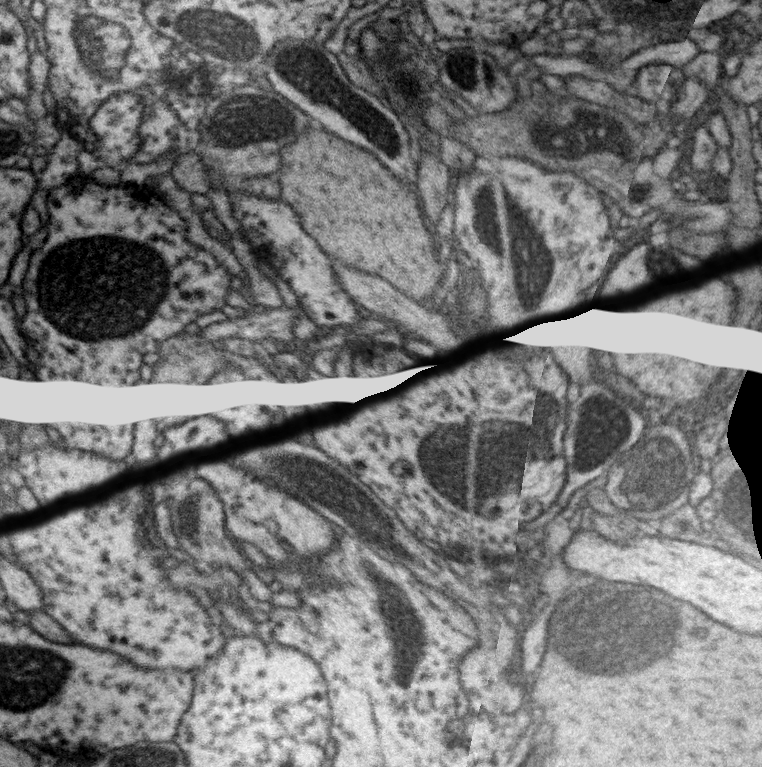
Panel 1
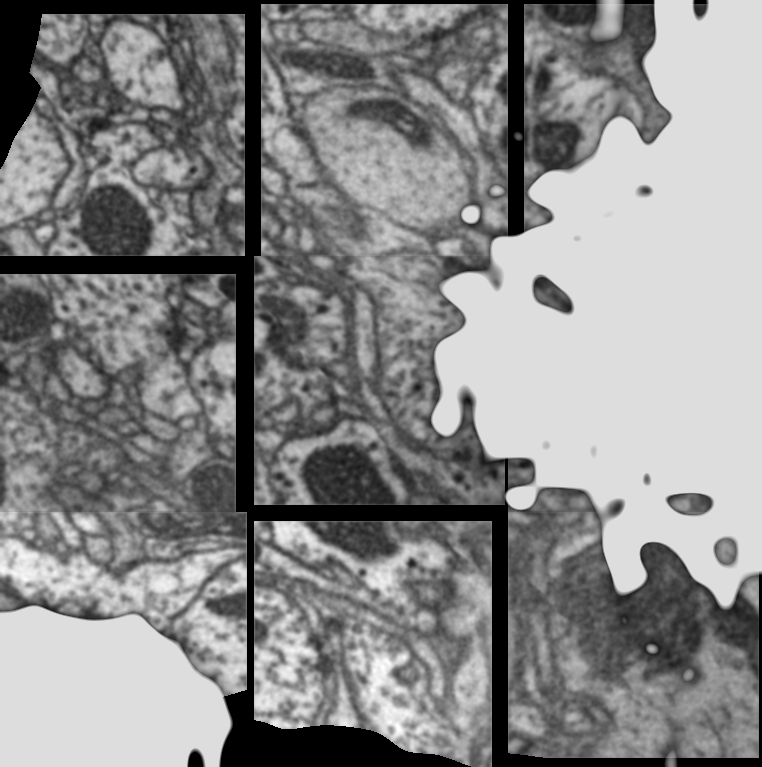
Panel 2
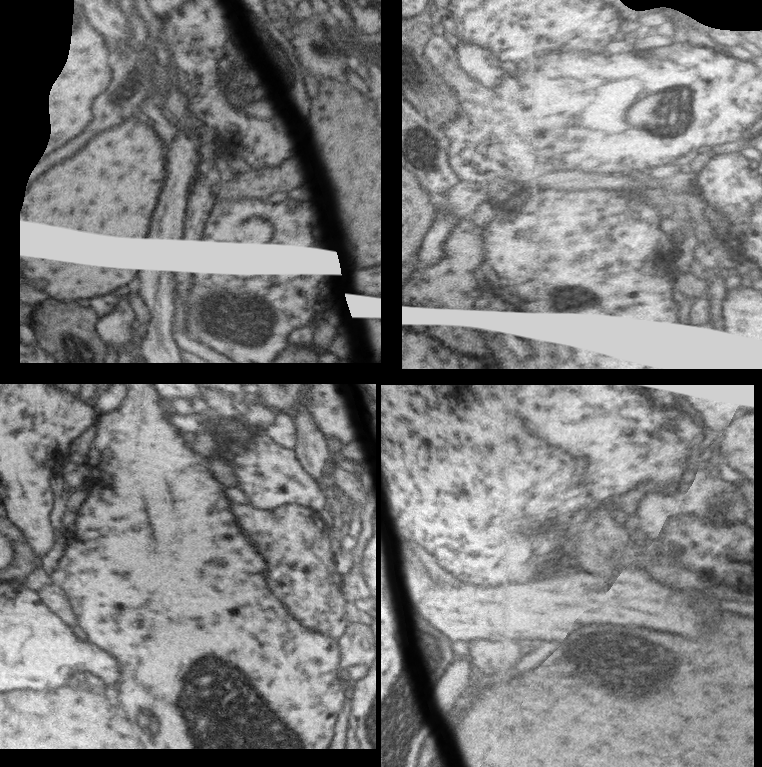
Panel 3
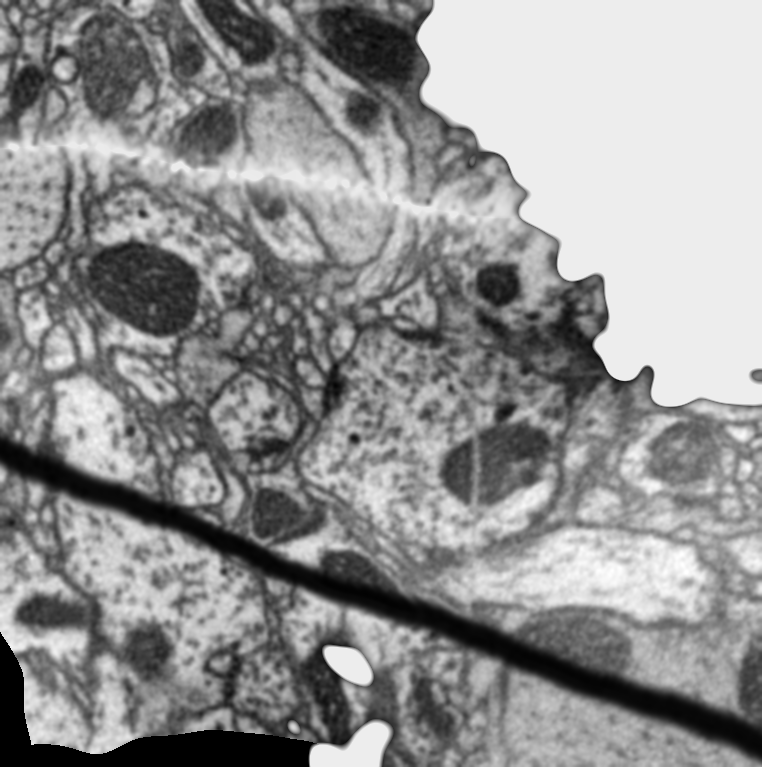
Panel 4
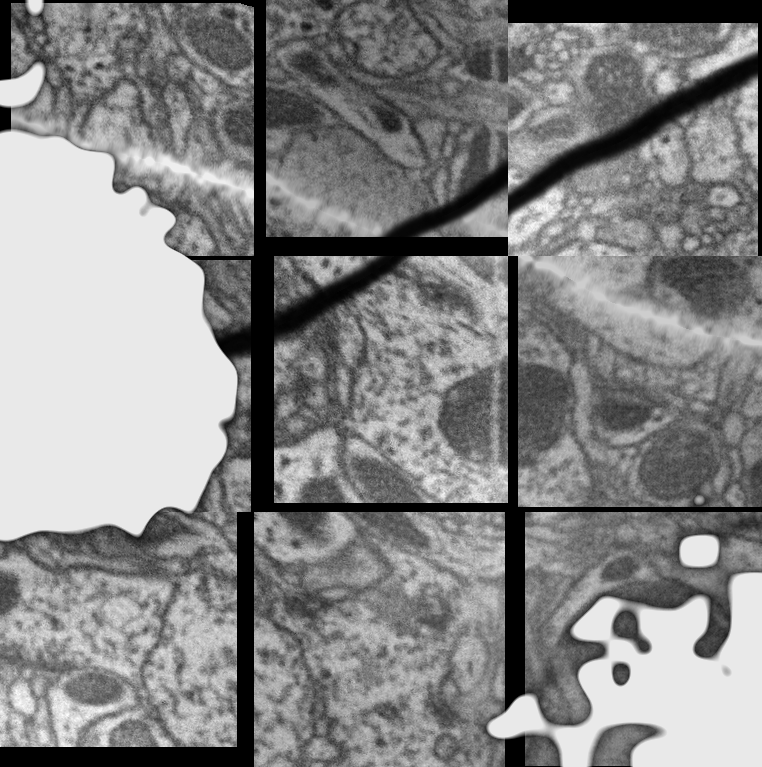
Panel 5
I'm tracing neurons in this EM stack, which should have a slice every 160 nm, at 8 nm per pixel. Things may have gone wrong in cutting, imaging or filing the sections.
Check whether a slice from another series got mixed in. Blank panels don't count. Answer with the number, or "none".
none

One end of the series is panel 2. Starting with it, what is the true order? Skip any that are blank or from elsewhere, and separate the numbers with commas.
2, 5, 1, 4, 3

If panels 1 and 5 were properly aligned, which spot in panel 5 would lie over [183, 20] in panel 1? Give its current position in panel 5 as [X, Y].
[178, 19]

